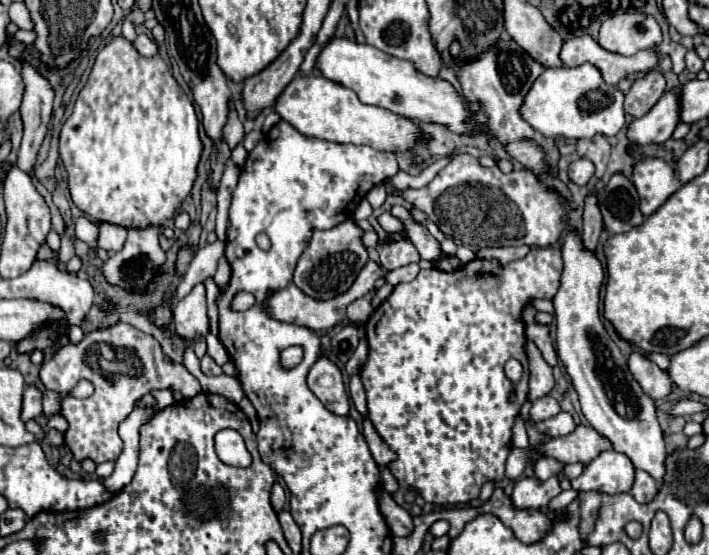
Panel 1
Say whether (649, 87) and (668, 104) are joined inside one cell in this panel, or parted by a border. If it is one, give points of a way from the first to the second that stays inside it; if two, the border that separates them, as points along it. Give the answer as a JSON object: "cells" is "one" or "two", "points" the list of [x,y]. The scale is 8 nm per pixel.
{"cells":"two","points":[[635,118],[641,118],[643,115],[646,115],[666,92]]}

